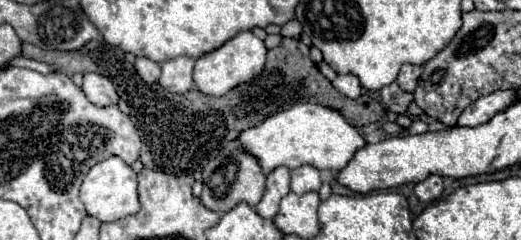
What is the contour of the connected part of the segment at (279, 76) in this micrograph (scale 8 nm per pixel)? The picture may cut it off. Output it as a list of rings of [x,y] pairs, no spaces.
[[[96,38],[94,42],[88,42],[82,50],[76,52],[48,52],[40,50],[38,46],[24,44],[22,46],[24,58],[34,58],[46,64],[54,64],[54,70],[64,72],[68,76],[76,72],[98,72],[102,76],[108,76],[122,100],[128,102],[130,118],[140,132],[142,138],[142,152],[140,160],[150,170],[162,170],[168,174],[194,174],[196,170],[202,170],[210,158],[218,156],[218,146],[224,146],[228,142],[238,140],[238,134],[242,130],[248,130],[250,126],[258,126],[262,118],[268,118],[270,114],[276,114],[278,110],[286,110],[298,102],[314,102],[328,108],[338,110],[350,124],[362,128],[370,122],[376,122],[384,108],[378,100],[374,100],[368,94],[362,94],[356,100],[350,100],[342,96],[328,78],[322,76],[318,66],[310,60],[310,48],[302,40],[284,38],[280,46],[268,50],[268,62],[260,76],[256,76],[248,84],[240,84],[234,90],[226,92],[224,96],[208,96],[200,90],[188,90],[184,94],[172,94],[164,90],[158,82],[146,84],[136,74],[134,66],[128,64],[124,58],[124,52],[106,44],[104,40]]]

